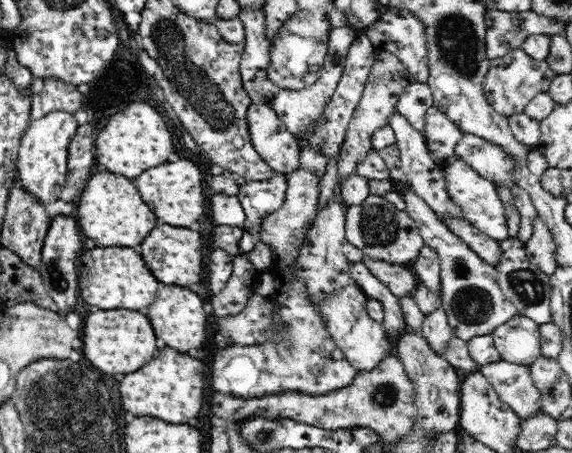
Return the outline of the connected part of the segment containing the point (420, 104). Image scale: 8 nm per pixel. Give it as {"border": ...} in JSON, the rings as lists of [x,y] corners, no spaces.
{"border":[[[412,81],[403,87],[396,105],[396,111],[406,117],[407,122],[411,123],[411,126],[414,126],[421,135],[424,135],[423,140],[426,141],[423,117],[427,113],[427,109],[433,106],[434,97],[429,84]]]}

